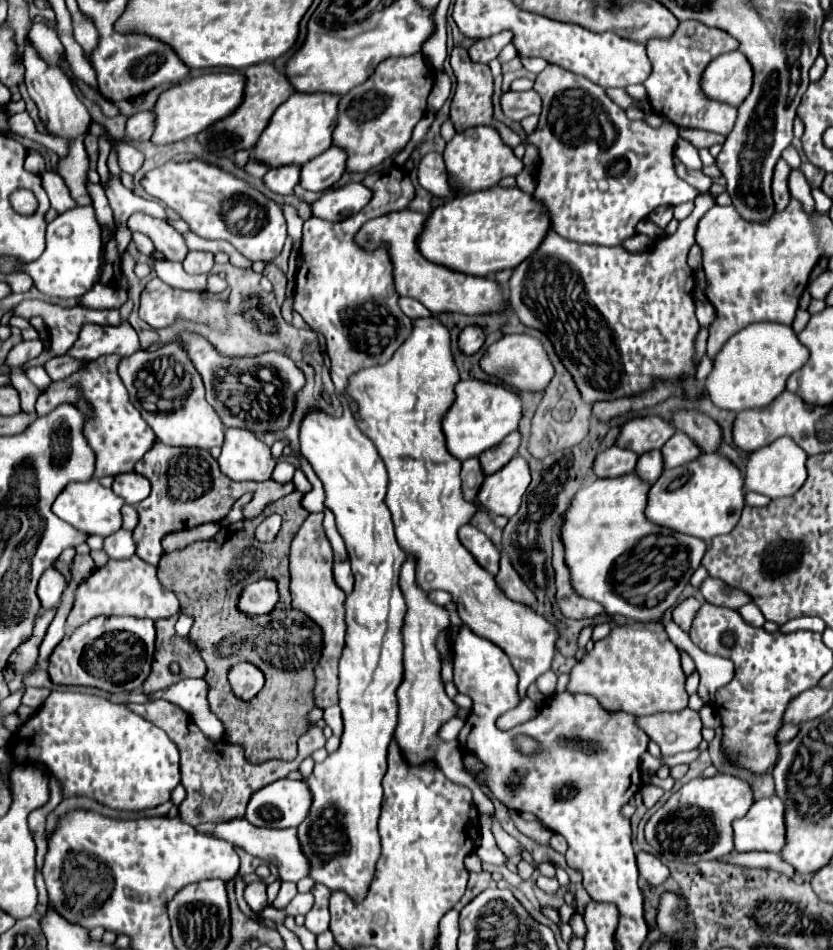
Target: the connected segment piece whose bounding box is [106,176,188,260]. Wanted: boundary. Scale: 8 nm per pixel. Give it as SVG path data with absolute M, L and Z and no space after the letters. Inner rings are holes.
M112 176L112 186L108 186L106 190L106 196L108 196L108 202L110 202L110 208L114 212L114 220L116 220L116 240L118 240L118 252L120 252L119 258L122 259L122 252L126 250L128 246L128 216L134 214L134 212L144 212L144 214L150 214L154 218L160 218L160 220L166 220L170 226L174 226L178 232L186 232L188 230L188 224L184 220L170 220L164 212L164 208L160 208L158 202L154 200L144 200L136 194L132 194L128 188L124 188L120 184L118 178Z

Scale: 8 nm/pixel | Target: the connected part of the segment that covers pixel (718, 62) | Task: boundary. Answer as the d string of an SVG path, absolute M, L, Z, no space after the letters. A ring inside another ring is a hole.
M726 52L716 58L702 76L702 90L708 98L728 102L730 106L740 106L752 88L752 66L748 58L740 52Z

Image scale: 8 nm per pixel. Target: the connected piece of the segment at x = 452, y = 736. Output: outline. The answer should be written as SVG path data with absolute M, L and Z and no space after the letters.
M460 718L448 720L448 722L440 728L440 738L444 738L444 740L456 740L456 734L462 730L462 726L464 726L464 722L462 722Z

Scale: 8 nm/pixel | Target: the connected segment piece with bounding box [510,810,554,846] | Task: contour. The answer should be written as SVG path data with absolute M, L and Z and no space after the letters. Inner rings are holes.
M510 810L510 816L512 816L514 824L516 824L528 838L532 838L534 842L538 842L540 846L548 846L548 844L550 844L550 838L554 836L554 832L548 830L542 822L538 822L538 820L534 820L534 822L526 822L526 820L522 820L520 814L514 812L514 810Z

